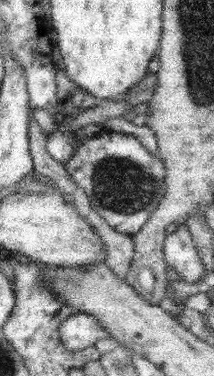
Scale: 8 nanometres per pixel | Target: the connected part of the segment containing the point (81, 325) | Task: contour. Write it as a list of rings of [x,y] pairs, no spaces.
[[[82,312],[70,315],[58,327],[60,341],[68,351],[82,351],[93,346],[98,339],[109,337],[108,330],[94,316]]]

